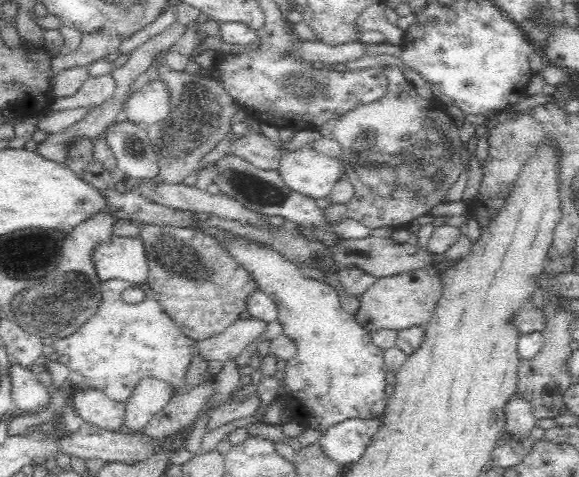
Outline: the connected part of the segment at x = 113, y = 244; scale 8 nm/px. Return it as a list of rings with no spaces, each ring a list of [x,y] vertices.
[[[113,235],[96,243],[90,254],[100,281],[123,279],[139,285],[148,277],[144,246],[137,236]]]

